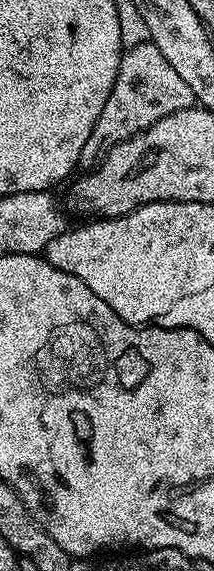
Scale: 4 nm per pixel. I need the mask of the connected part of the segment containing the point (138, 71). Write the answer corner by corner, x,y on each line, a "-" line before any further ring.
154,43
136,45
123,54
116,81
112,85
112,93
108,93
108,101
104,101
104,109
100,109
100,117
96,117
92,133
88,133
88,141
84,141
84,149
78,158
78,167
97,167
113,147
120,145
120,141
136,137
136,133
156,125
160,117
168,117
168,113
193,107
195,103
192,89
188,89
188,81
183,81
180,73
176,73
176,69
168,65
164,53
160,53
160,49
156,49

